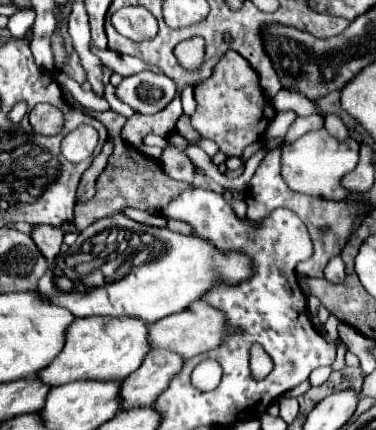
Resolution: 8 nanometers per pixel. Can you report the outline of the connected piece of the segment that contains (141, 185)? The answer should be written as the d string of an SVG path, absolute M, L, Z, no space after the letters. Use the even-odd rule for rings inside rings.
M113 110L109 112L91 112L99 122L103 122L115 142L115 150L113 154L109 156L109 162L107 162L107 168L103 170L103 174L97 178L97 184L95 184L95 196L87 202L79 202L75 206L75 218L73 218L73 224L77 226L77 230L85 230L89 224L101 220L101 218L107 218L107 216L113 216L115 212L123 212L125 208L139 208L139 210L149 210L149 212L155 212L155 210L163 210L165 204L171 202L171 198L175 198L177 194L181 194L181 190L187 190L191 188L189 184L185 182L175 182L171 180L169 176L165 176L165 172L161 172L161 166L157 160L151 160L147 156L143 156L141 152L137 152L133 146L129 146L123 138L121 138L121 128L123 128L123 122L127 120L125 116L121 114L115 114Z

